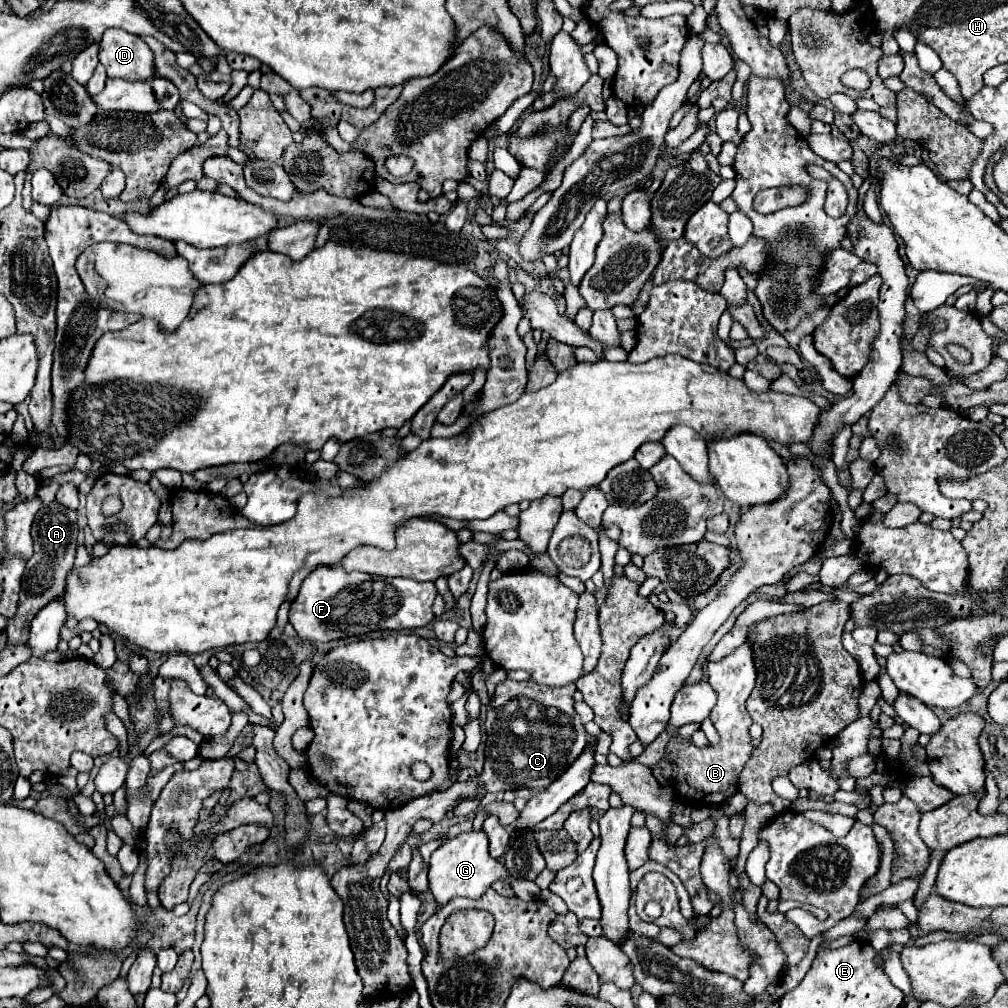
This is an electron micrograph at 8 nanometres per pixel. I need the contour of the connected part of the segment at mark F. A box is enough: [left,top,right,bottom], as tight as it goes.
[289,565,437,641]

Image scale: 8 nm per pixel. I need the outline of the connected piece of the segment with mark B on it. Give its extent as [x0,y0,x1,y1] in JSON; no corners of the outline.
[665,641,757,805]

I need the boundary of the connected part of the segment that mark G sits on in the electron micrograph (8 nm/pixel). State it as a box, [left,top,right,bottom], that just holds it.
[429,829,541,905]

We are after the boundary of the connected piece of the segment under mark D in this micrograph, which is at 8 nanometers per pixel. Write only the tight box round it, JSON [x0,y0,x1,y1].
[99,31,157,81]

